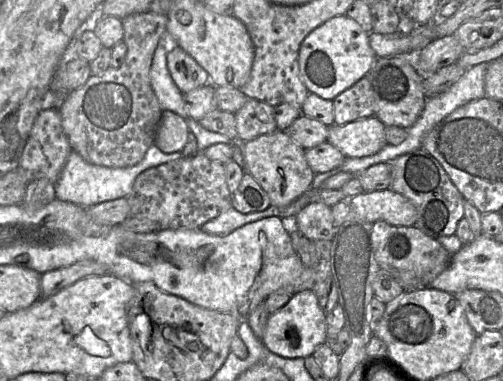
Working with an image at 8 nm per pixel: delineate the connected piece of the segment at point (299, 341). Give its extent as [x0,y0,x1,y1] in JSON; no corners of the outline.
[261,289,327,358]

